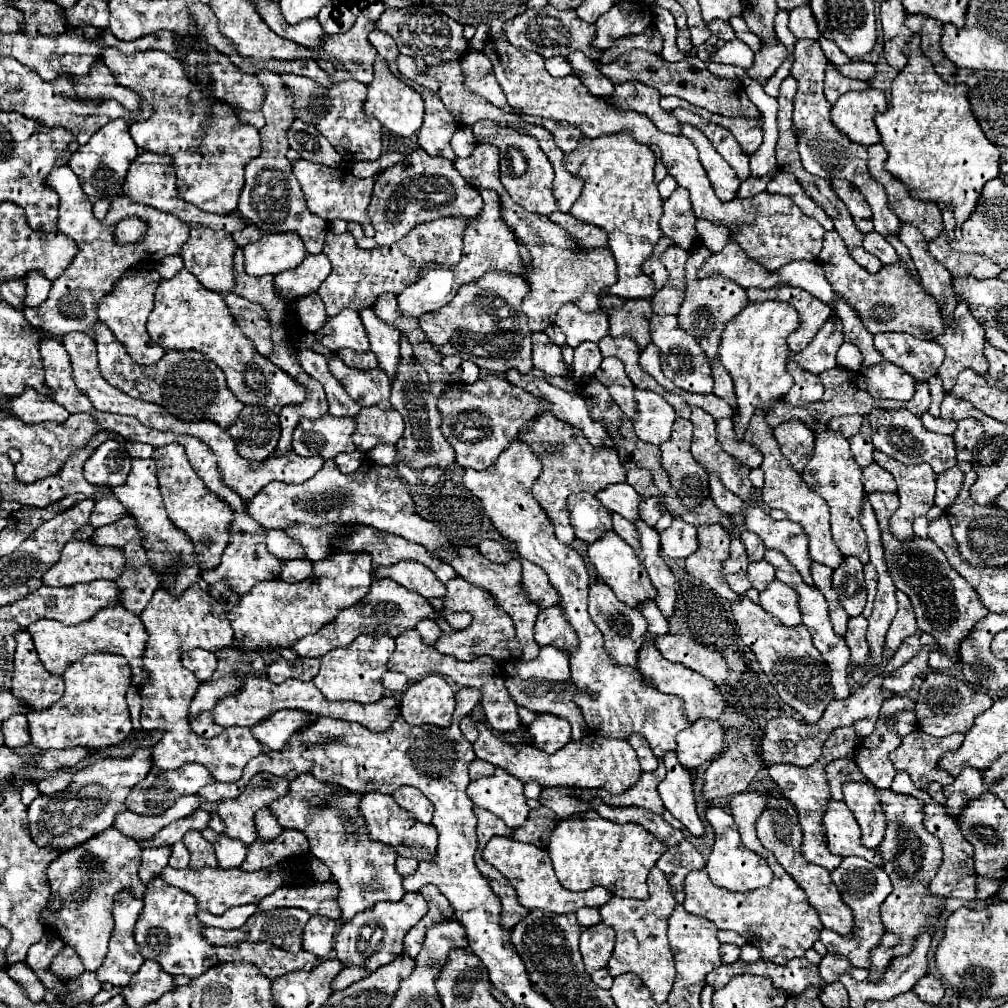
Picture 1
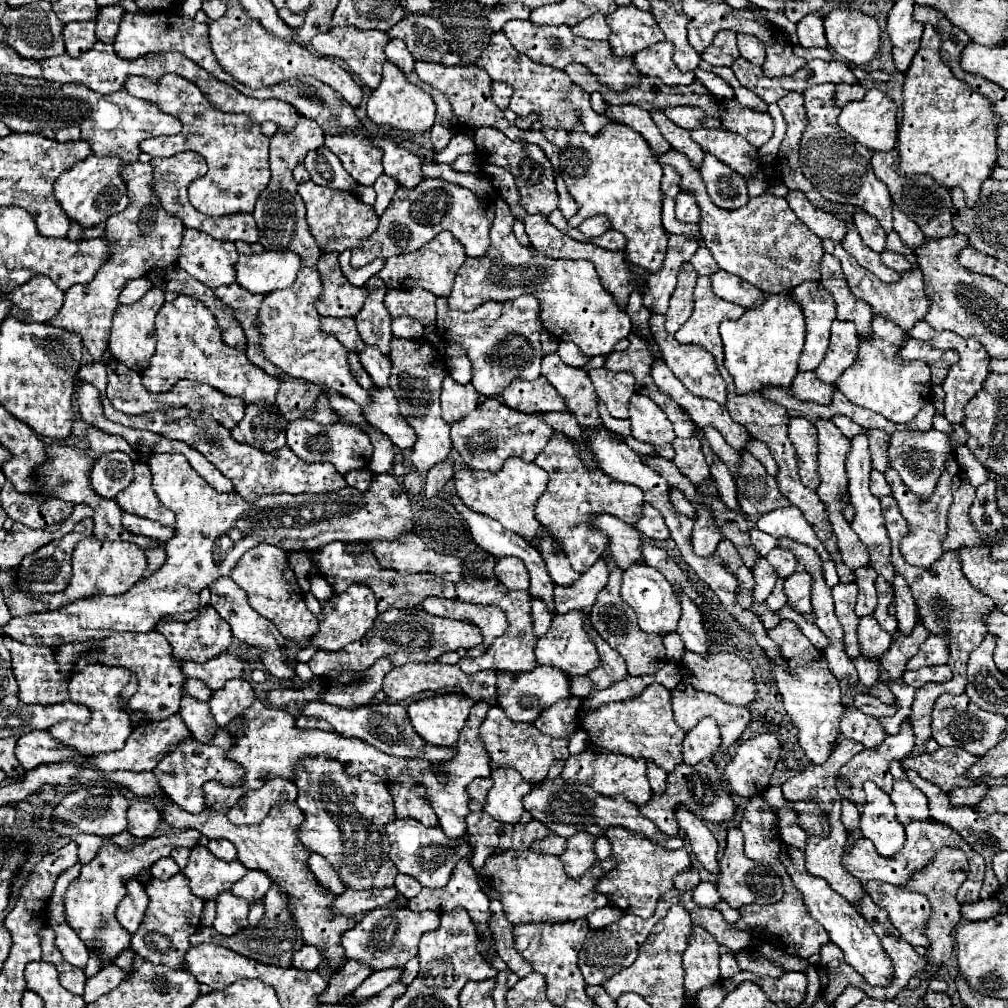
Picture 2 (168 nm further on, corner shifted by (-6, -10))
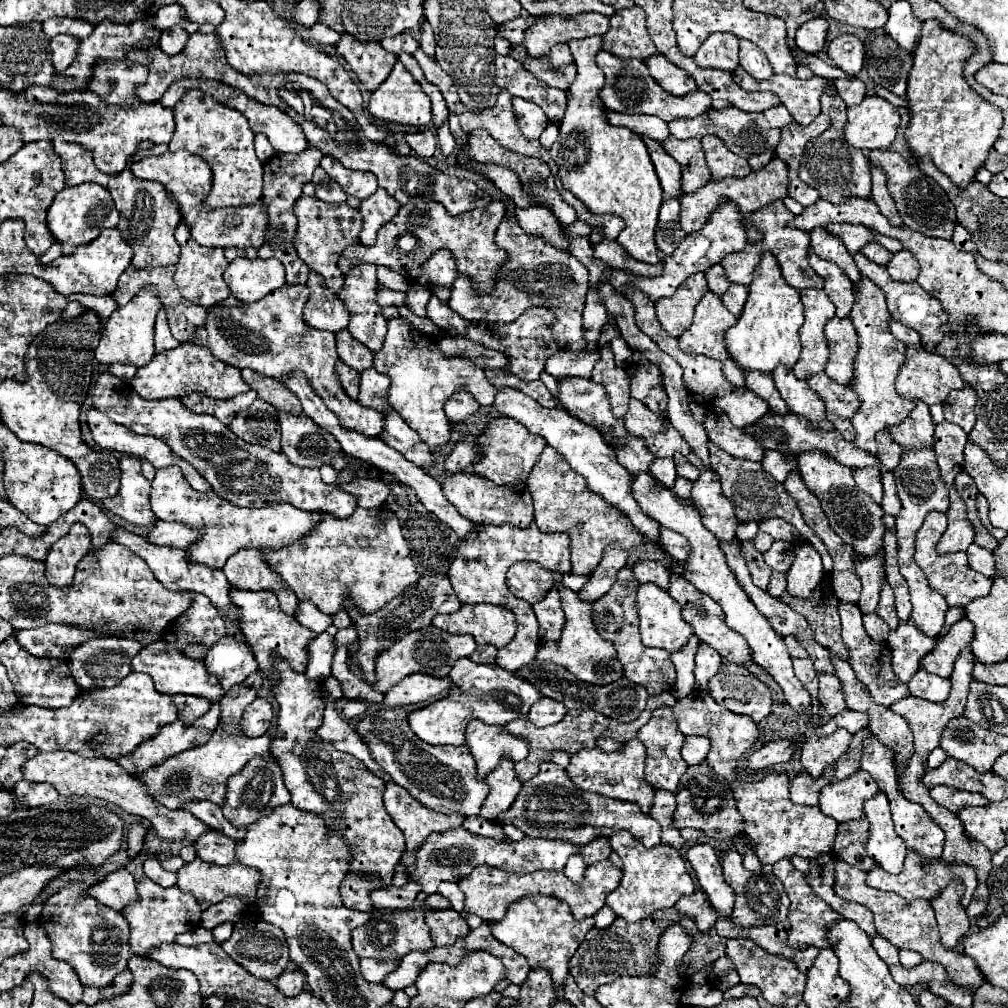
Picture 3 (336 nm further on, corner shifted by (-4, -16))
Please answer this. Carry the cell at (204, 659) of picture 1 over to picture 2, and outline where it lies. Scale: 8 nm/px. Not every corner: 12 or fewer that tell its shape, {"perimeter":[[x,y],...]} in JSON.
{"perimeter":[[227,650],[205,664],[184,661],[187,678],[221,690],[243,676],[245,660]]}

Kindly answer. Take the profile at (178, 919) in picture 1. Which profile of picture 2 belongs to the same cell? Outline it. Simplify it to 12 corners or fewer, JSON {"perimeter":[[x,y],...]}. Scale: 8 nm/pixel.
{"perimeter":[[183,874],[145,884],[135,954],[183,966],[205,902]]}

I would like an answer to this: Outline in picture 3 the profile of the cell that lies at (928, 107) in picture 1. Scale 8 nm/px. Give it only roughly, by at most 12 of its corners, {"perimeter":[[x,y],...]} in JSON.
{"perimeter":[[925,20],[907,148],[959,188],[1003,126],[963,78],[969,38]]}

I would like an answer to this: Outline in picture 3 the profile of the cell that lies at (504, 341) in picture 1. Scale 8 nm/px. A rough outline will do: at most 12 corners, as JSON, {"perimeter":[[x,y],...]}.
{"perimeter":[[431,294],[427,316],[445,336],[503,352],[503,372],[531,382],[557,352],[553,314],[465,320]]}

